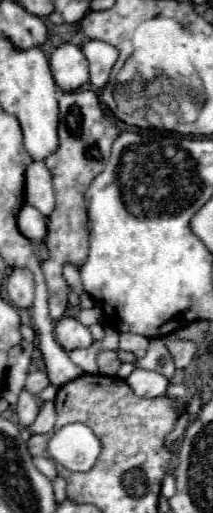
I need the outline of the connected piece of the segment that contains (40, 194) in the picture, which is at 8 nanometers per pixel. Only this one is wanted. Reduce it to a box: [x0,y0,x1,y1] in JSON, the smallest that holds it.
[26,161,54,215]

